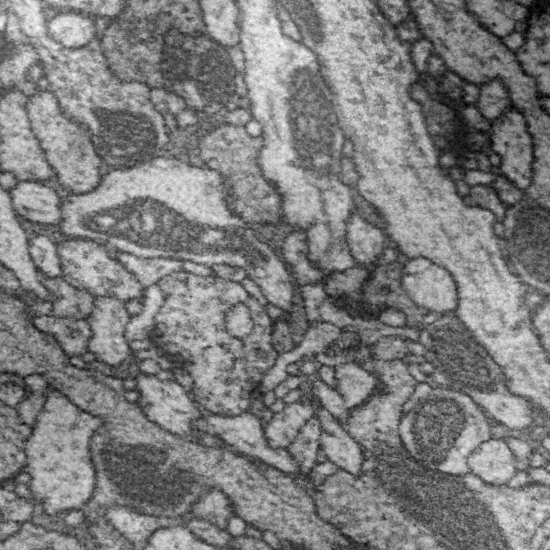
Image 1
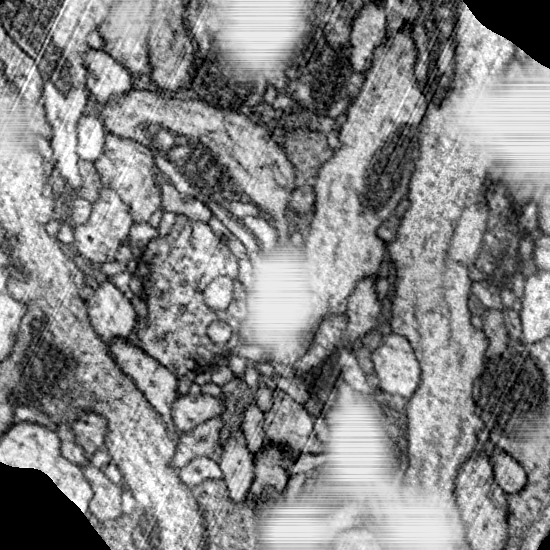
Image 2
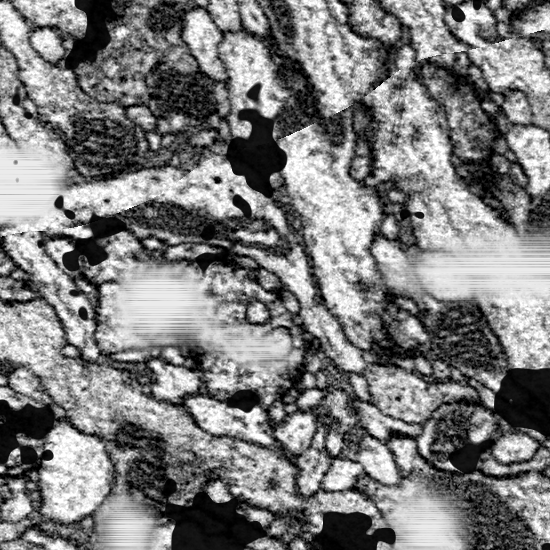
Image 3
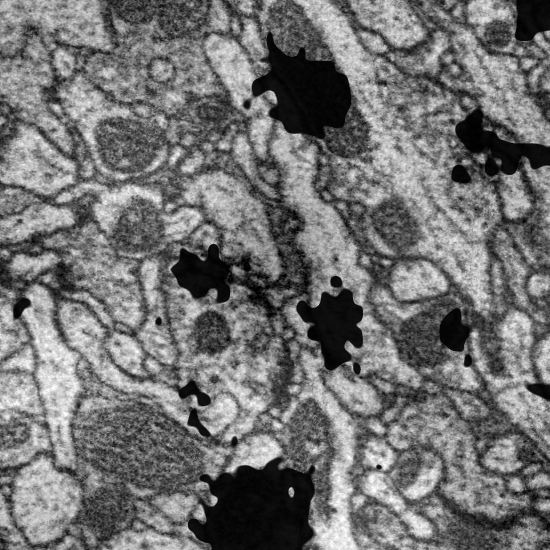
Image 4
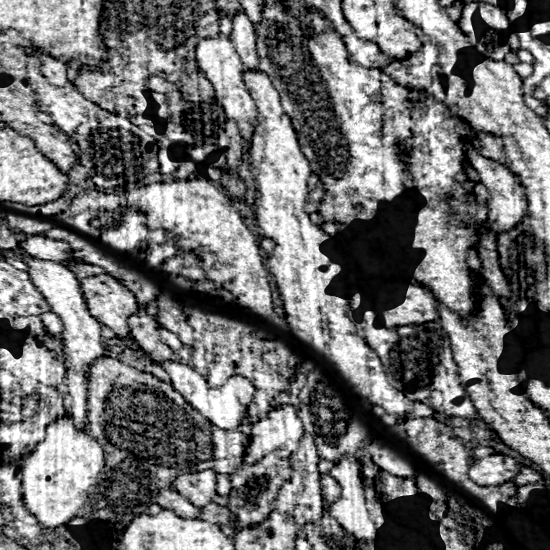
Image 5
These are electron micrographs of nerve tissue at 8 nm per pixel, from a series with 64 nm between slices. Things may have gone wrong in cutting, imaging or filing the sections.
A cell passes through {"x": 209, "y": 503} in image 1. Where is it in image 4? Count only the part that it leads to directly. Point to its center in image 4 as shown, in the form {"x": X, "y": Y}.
{"x": 179, "y": 507}

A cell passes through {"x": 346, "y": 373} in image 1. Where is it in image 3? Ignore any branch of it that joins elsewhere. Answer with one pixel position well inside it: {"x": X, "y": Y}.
{"x": 398, "y": 393}

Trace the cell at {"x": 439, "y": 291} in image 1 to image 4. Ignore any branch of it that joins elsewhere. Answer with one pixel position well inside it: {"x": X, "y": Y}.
{"x": 410, "y": 281}

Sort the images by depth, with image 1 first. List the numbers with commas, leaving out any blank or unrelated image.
1, 2, 3, 5, 4

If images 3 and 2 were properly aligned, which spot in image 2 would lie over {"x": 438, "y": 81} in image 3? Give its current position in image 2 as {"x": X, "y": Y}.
{"x": 496, "y": 197}

